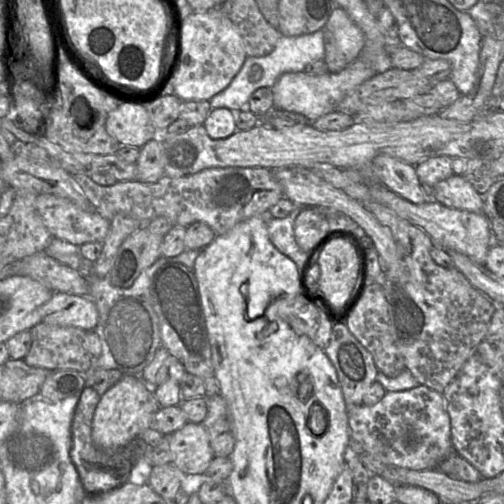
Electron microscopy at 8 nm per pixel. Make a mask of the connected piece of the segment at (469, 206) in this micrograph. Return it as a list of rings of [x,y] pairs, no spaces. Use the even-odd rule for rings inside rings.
[[[453,174],[438,182],[431,190],[431,199],[446,207],[474,213],[483,213],[484,211],[483,196],[477,193],[461,175]]]

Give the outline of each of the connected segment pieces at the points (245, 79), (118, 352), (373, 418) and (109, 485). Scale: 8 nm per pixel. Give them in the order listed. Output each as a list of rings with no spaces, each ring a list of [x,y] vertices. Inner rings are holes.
[[[323,29],[313,33],[299,36],[281,35],[272,52],[265,56],[247,56],[241,69],[232,79],[230,84],[220,93],[213,96],[209,101],[211,108],[225,107],[234,112],[247,107],[250,96],[261,87],[270,87],[284,73],[302,72],[307,64],[325,57],[325,43]]]
[[[185,250],[176,257],[160,257],[152,266],[144,270],[134,283],[128,288],[119,288],[113,286],[106,278],[99,278],[93,273],[93,265],[91,275],[86,280],[90,285],[89,298],[95,303],[99,320],[94,328],[94,333],[99,337],[102,345],[102,351],[99,357],[93,360],[93,369],[119,370],[123,375],[139,376],[142,371],[152,362],[159,348],[162,347],[159,320],[152,305],[152,297],[150,295],[150,286],[153,277],[158,269],[168,262],[178,262],[185,265],[193,271],[195,260],[201,250]]]
[[[418,385],[406,391],[388,392],[375,405],[361,405],[348,412],[348,416],[351,438],[387,466],[411,470],[437,469],[454,452],[451,443],[450,417],[446,410],[443,393],[426,386]]]
[[[86,386],[81,393],[71,427],[72,444],[70,456],[77,469],[83,488],[88,495],[104,493],[128,482],[135,463],[145,455],[149,448],[144,439],[139,436],[117,450],[98,449],[92,441],[92,422],[99,401],[100,396],[97,392]]]

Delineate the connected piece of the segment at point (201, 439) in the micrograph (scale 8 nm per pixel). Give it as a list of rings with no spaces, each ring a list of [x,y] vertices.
[[[187,422],[172,434],[173,466],[185,475],[201,476],[214,458],[209,436],[202,424]]]

